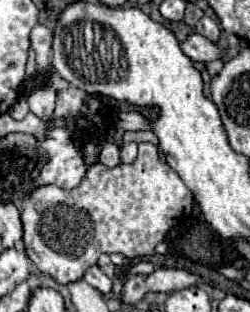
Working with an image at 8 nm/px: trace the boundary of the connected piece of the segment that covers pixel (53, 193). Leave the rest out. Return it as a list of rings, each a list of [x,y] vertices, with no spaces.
[[[140,143],[138,159],[132,165],[120,163],[114,169],[104,169],[100,163],[96,163],[86,171],[84,179],[74,189],[44,185],[26,197],[22,201],[26,253],[42,273],[48,273],[60,285],[70,285],[82,279],[88,267],[98,263],[102,253],[120,253],[128,259],[152,255],[154,247],[164,239],[170,227],[184,220],[185,207],[192,213],[192,193],[186,183],[166,161],[160,159],[156,145]]]

